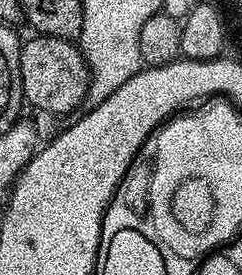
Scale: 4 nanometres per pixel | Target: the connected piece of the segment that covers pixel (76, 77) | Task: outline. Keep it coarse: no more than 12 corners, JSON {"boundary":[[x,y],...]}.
{"boundary":[[32,36],[27,89],[34,110],[71,112],[89,91],[72,41]]}

